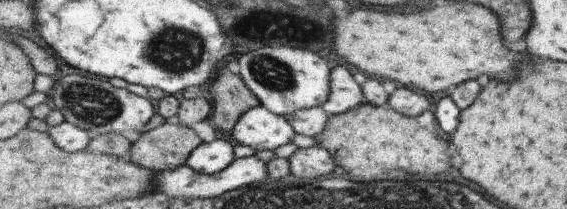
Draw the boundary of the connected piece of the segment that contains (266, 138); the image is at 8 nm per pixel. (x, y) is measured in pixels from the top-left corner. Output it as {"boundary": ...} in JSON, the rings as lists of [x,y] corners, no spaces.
{"boundary":[[[260,104],[240,117],[232,134],[240,144],[255,151],[276,151],[294,141],[296,130],[288,118]]]}

